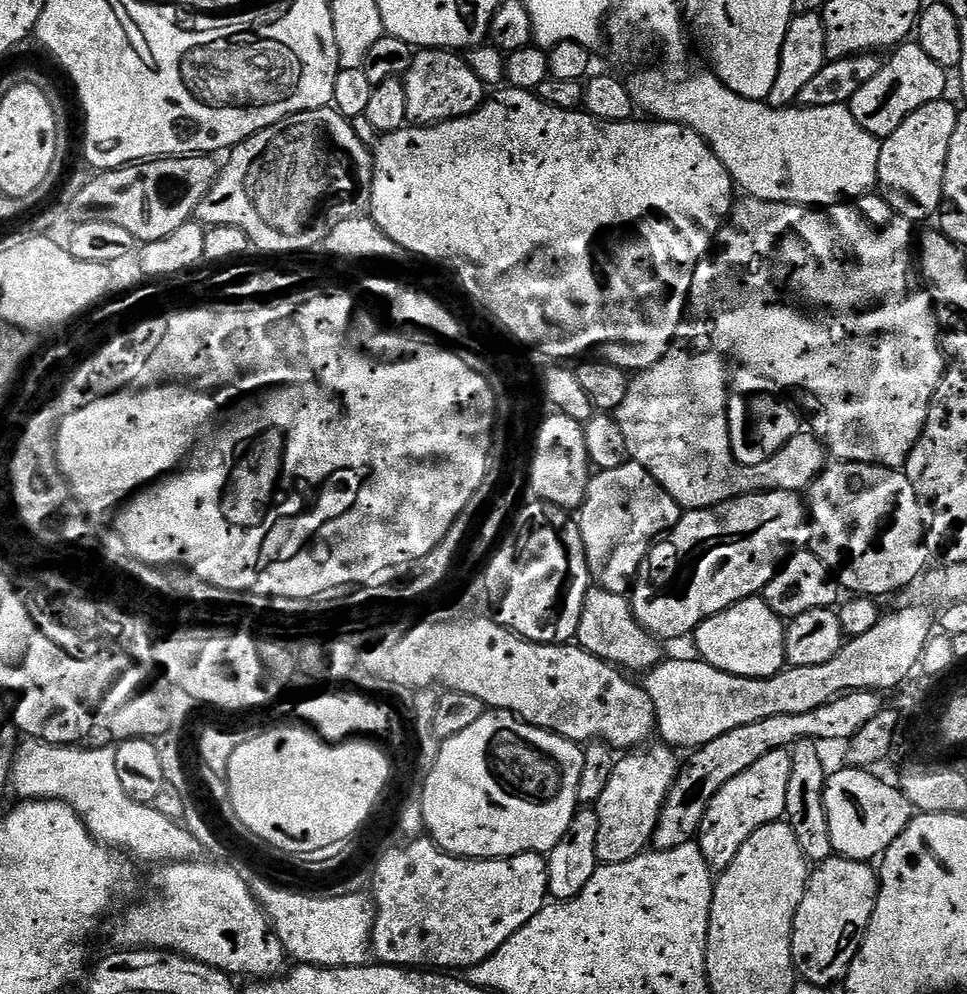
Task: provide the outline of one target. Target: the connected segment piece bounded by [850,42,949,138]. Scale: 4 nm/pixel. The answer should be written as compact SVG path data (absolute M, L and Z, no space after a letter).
M905 42L889 56L892 57L881 63L878 74L874 74L874 78L870 78L870 82L866 82L866 86L862 86L862 90L858 90L850 102L854 122L877 138L894 134L894 130L898 130L898 126L902 126L902 122L914 114L914 110L926 106L926 102L941 99L948 88L949 73L938 62L934 62L934 58L930 58L930 54L926 54L919 43Z

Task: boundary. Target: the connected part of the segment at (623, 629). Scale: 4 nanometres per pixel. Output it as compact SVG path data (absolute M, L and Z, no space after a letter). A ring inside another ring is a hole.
M599 586L589 587L575 639L579 647L590 654L615 664L629 673L647 674L665 659L661 641L640 625L632 609L631 599L625 594L614 594ZM629 668L629 669L628 669ZM632 671L632 672L631 672Z

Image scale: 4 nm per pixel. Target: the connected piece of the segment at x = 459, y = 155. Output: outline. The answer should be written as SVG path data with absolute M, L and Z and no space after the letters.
M511 86L505 87L496 96L496 100L489 99L480 105L477 112L470 113L469 116L455 116L453 120L443 120L440 124L429 124L427 126L405 126L399 128L397 132L385 132L379 137L380 145L374 148L374 167L372 169L372 202L370 205L370 215L372 221L376 223L384 233L394 241L405 245L406 249L413 255L420 255L423 258L430 258L434 254L442 254L448 262L458 260L464 264L460 268L460 280L467 288L468 292L484 303L495 304L501 317L511 324L517 334L522 334L524 340L537 340L540 348L544 348L549 357L555 358L560 362L568 362L575 352L601 352L603 359L609 364L623 368L632 374L639 374L645 368L654 366L666 354L666 350L676 341L676 331L678 326L684 320L684 314L688 310L688 295L690 286L694 282L694 270L700 265L701 260L705 259L713 251L714 241L721 228L724 227L729 216L732 215L734 199L734 185L732 176L722 166L718 154L714 154L711 146L705 142L700 135L692 128L686 128L682 124L666 124L663 122L648 122L652 124L643 124L639 118L631 120L598 120L594 116L589 116L587 111L573 110L571 108L559 108L553 104L548 104L540 99L535 91L527 92L521 88Z

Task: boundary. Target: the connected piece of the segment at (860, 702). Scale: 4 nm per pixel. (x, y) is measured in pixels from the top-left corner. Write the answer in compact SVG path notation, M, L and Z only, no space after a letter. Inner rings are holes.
M876 690L841 694L836 699L818 706L818 710L810 710L800 715L775 715L763 719L762 722L730 730L728 734L695 749L689 755L690 760L688 762L686 760L681 767L681 772L662 806L658 826L652 835L651 847L661 852L674 850L674 846L693 843L697 839L714 794L718 794L718 790L731 778L749 769L766 754L776 749L793 747L800 740L818 741L824 738L851 740L854 734L858 734L858 730L862 730L862 726L866 726L866 722L870 722L880 712L882 707L880 696L881 693Z

